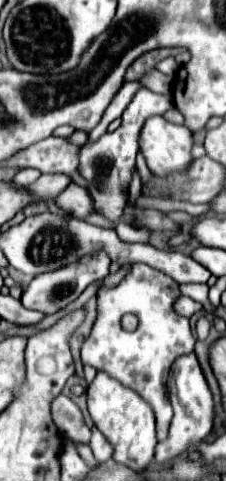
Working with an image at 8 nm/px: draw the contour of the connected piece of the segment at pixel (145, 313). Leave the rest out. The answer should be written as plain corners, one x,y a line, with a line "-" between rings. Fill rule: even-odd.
134,264
132,272
116,288
100,288
98,292
98,318
94,322
92,334
84,340
82,362
116,376
120,382
136,388
156,414
156,435
158,440
168,438
172,404
166,390
166,380
172,362
184,352
194,350
194,336
190,330
190,320
174,310
174,302
180,298
180,284
172,280
162,270
148,264
-
124,314
134,314
138,318
138,328
126,332
120,324

